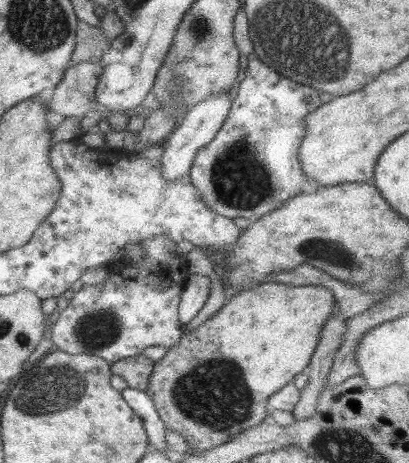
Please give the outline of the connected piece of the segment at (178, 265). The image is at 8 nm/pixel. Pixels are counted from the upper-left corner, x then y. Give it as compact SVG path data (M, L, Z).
M155 235L139 246L146 256L139 263L133 261L131 268L125 266L121 270L110 266L110 277L103 283L78 284L75 287L75 295L47 335L54 350L59 349L69 354L92 354L111 364L119 359L141 355L144 348L161 346L169 349L180 341L184 326L179 322L178 308L181 293L190 275L186 258L175 254L178 244L164 235Z

